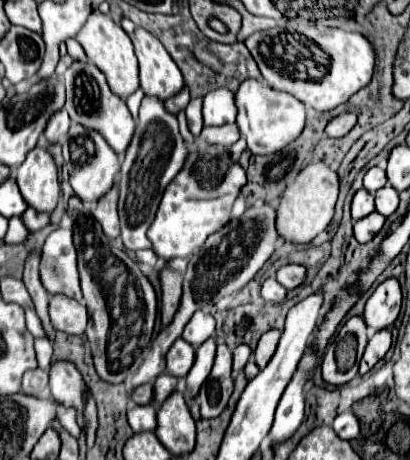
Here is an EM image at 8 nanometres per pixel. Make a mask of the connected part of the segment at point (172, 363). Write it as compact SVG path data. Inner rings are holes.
M179 338L171 350L167 352L167 370L173 374L173 376L179 376L179 378L185 378L191 370L191 366L195 364L195 348Z

